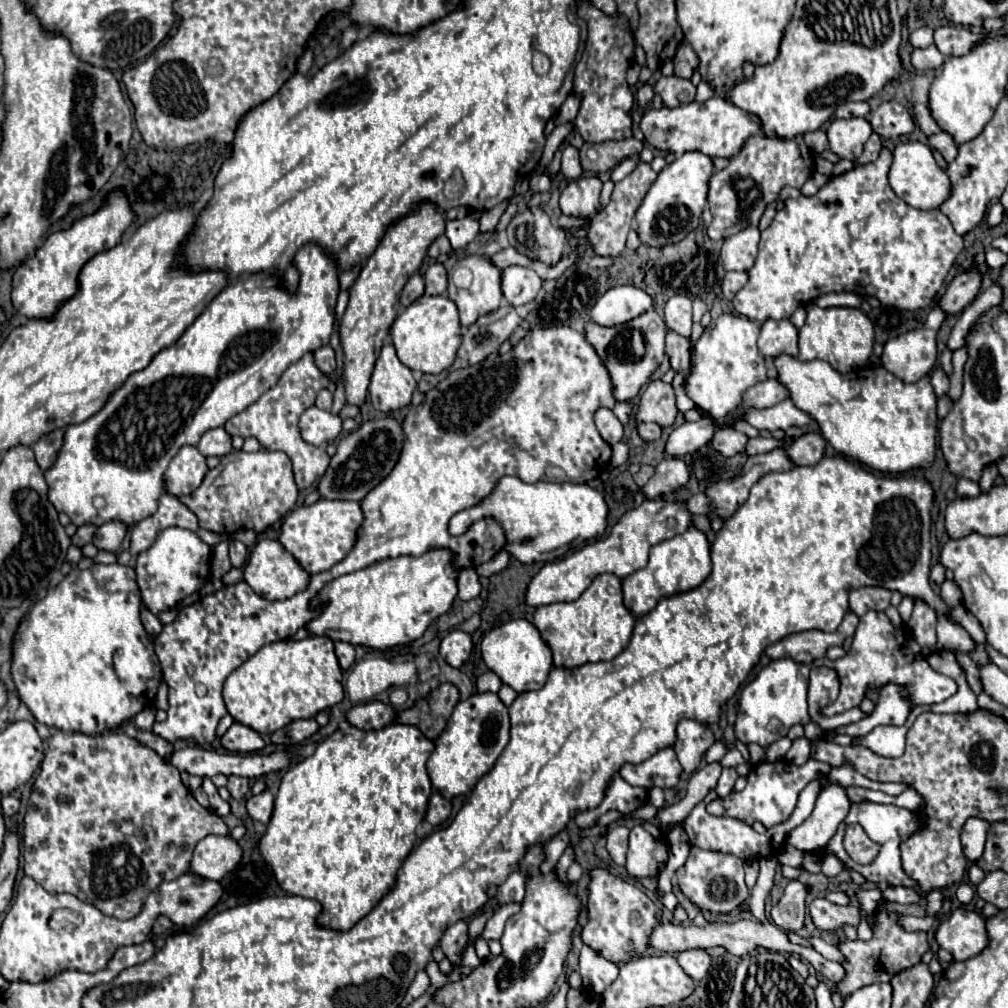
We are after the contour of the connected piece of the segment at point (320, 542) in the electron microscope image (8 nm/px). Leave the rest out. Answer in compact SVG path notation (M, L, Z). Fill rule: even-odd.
M320 500L312 506L294 508L282 522L280 544L290 552L308 574L318 574L340 562L356 542L362 524L362 510L352 500Z

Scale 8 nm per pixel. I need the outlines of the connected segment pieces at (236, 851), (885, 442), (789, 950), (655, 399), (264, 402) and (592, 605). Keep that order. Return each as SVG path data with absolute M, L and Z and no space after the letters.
M206 836L194 848L190 874L204 880L222 880L240 862L242 850L230 836Z
M790 354L776 356L774 366L778 370L780 384L788 388L790 400L796 404L796 408L800 408L818 422L818 426L822 428L822 436L834 446L836 452L850 458L858 458L872 470L890 474L898 474L916 466L928 466L934 460L938 416L936 416L936 394L930 384L930 376L922 376L918 382L906 384L879 366L872 369L871 376L854 380L836 372L830 364L822 360L800 362L796 356Z
M716 920L716 922L710 922L706 926L688 926L688 924L672 924L672 922L666 922L666 924L656 924L652 934L650 934L650 942L648 942L650 948L654 948L656 952L668 952L668 954L674 954L674 952L682 952L682 950L690 950L690 948L714 948L714 946L722 946L726 952L730 952L732 956L738 956L738 958L744 958L744 956L750 956L754 950L758 948L766 948L770 952L786 952L786 954L798 954L802 958L806 958L818 972L822 978L830 980L830 982L840 982L844 978L844 968L838 964L838 962L830 962L826 960L822 954L818 954L814 948L808 948L808 946L800 946L800 944L792 944L788 940L788 934L784 930L780 930L776 924L772 922L758 922L758 920L736 920L736 922L722 922L722 920Z
M662 380L648 382L644 392L640 394L636 422L656 422L662 428L668 428L668 426L674 426L678 414L680 412L676 406L674 386Z
M304 354L298 362L294 362L292 366L288 366L288 370L282 374L282 378L278 380L276 386L272 386L268 392L264 392L260 396L260 400L256 400L252 406L248 406L246 410L242 410L240 414L232 416L228 420L228 424L224 426L232 436L254 436L258 438L258 442L266 448L266 450L280 450L286 452L292 460L292 468L294 468L294 480L296 486L300 490L306 490L314 484L318 484L328 466L330 466L330 456L324 448L316 448L312 444L306 444L300 438L298 432L298 418L300 414L310 408L316 400L316 394L328 386L328 378L316 368L312 354Z
M600 574L574 602L558 602L540 606L534 612L532 624L548 644L554 666L578 668L588 662L602 662L616 658L630 640L634 628L634 616L624 608L620 578L614 574Z

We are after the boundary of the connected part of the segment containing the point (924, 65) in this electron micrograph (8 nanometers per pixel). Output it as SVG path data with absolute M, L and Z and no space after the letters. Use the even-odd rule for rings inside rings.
M936 46L912 52L912 66L916 70L940 70L942 64L944 64L944 56Z

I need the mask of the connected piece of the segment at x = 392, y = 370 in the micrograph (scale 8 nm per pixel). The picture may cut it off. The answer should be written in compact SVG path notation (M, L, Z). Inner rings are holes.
M384 344L368 388L372 406L380 412L394 412L406 408L414 390L416 380L412 376L412 370L398 360L392 344Z

